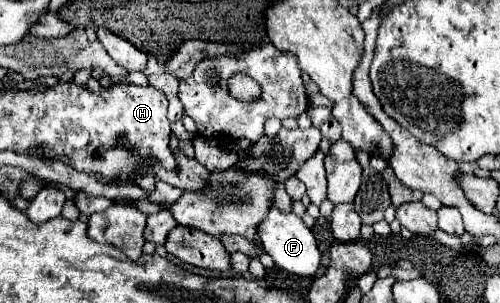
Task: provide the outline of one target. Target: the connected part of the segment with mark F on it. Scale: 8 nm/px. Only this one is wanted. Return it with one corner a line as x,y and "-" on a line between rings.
275,206
271,208
269,216
259,224
259,240
265,248
265,252
275,260
275,264
279,268
283,268
289,274
297,274
297,276
313,276
319,268
321,262
321,254
317,248
317,240
311,234
311,230
303,224
303,220
299,216
291,214
281,214

